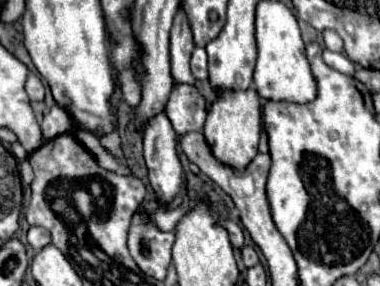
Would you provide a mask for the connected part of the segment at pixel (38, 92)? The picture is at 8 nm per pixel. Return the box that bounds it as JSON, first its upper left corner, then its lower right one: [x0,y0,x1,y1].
[25,74,45,102]

